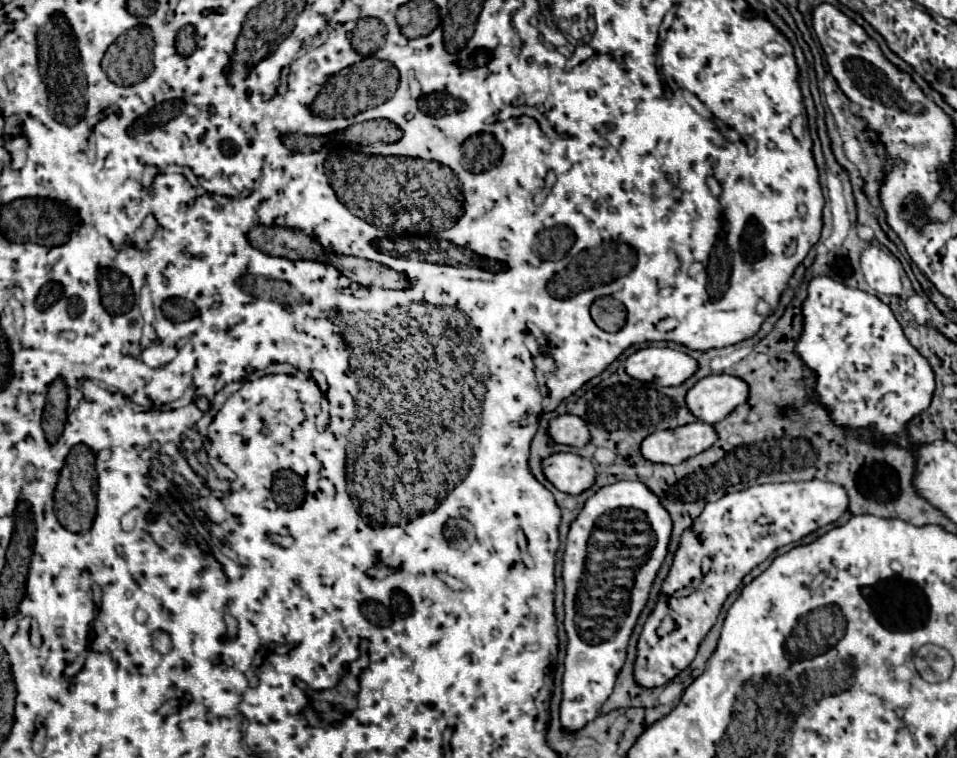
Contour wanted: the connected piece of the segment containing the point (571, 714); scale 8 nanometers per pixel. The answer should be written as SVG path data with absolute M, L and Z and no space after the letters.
M617 481L613 485L601 487L591 499L587 499L583 511L571 525L563 557L565 631L569 637L565 675L563 675L563 701L561 701L561 725L565 731L579 731L581 727L585 727L587 721L593 721L599 715L599 707L611 695L615 679L625 663L627 645L633 627L637 623L637 617L641 609L647 605L655 575L665 561L671 529L673 521L669 511L661 505L659 497L641 481Z

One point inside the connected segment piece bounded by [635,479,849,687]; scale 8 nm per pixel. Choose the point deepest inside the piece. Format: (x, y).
(740, 530)

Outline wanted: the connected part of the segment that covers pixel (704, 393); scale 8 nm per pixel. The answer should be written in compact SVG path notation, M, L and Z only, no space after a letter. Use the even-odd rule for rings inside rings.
M709 375L687 393L693 415L705 423L719 423L749 399L749 385L733 375Z

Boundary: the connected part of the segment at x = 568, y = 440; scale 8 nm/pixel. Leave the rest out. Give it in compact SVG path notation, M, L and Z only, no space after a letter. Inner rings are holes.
M561 415L549 423L549 435L561 443L571 447L585 447L591 441L591 433L587 423L577 415Z

